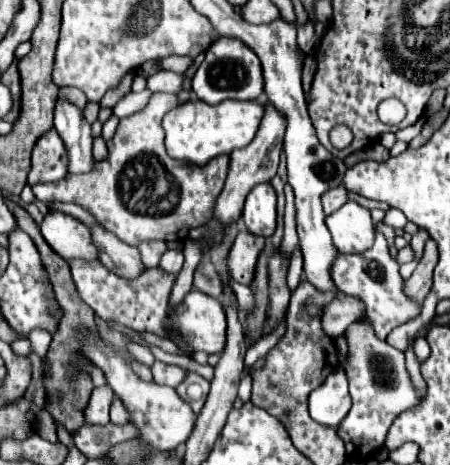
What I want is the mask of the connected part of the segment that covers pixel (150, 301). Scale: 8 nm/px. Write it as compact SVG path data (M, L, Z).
M82 259L70 261L70 271L80 297L94 309L96 315L100 315L100 319L114 321L134 331L150 331L164 337L164 319L168 313L170 291L176 281L176 275L166 277L166 273L162 273L162 269L158 267L146 268L138 279L128 281L108 271L100 261L82 261Z

